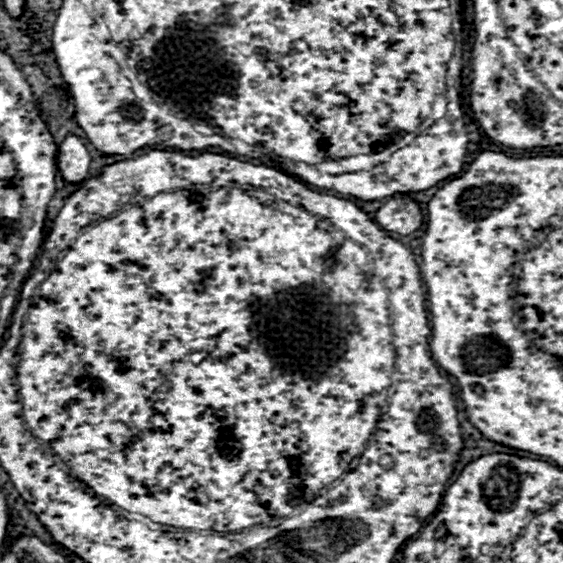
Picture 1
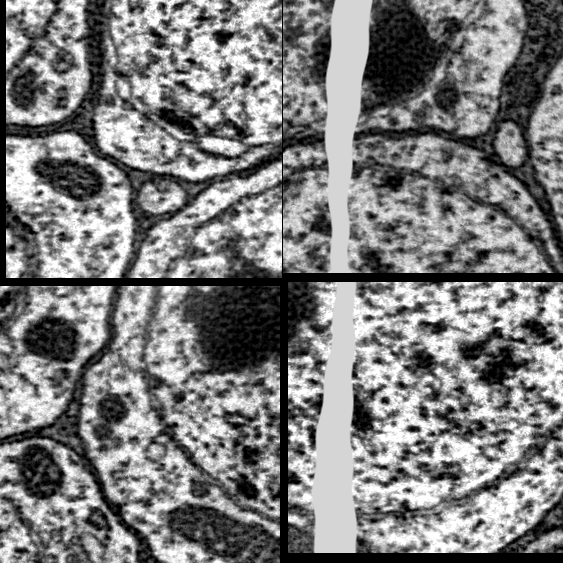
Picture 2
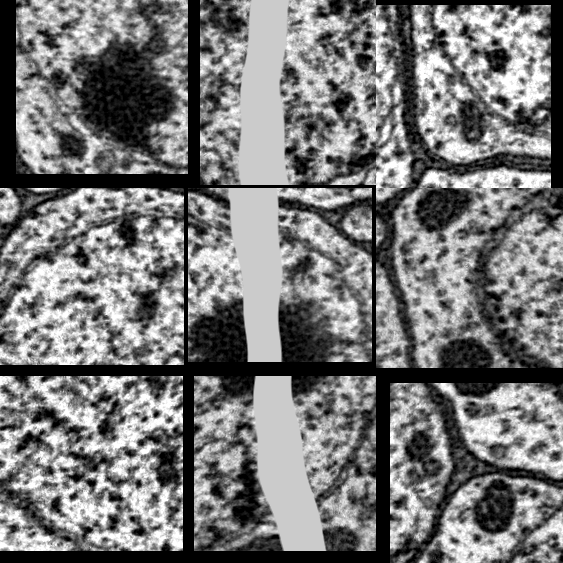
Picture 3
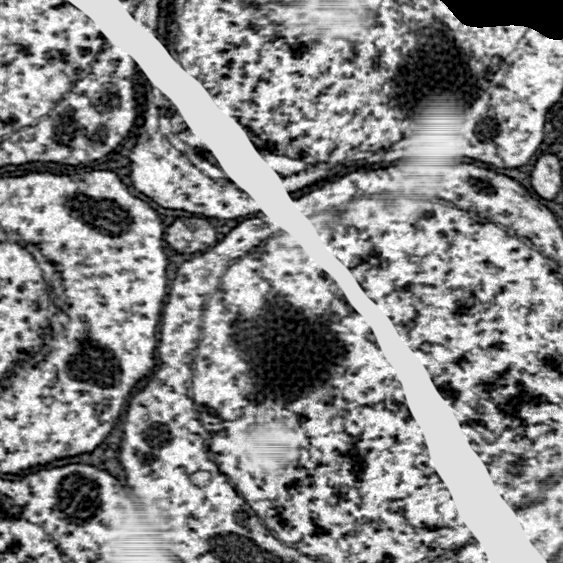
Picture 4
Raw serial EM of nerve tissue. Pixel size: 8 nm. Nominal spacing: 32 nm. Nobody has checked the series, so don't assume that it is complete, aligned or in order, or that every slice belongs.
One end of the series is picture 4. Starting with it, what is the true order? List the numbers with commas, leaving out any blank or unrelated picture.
4, 2, 1, 3

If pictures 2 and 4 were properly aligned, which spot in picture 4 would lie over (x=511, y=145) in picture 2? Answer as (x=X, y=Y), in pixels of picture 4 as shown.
(x=548, y=179)

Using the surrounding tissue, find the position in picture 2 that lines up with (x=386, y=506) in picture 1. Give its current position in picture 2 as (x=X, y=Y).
(x=156, y=495)

